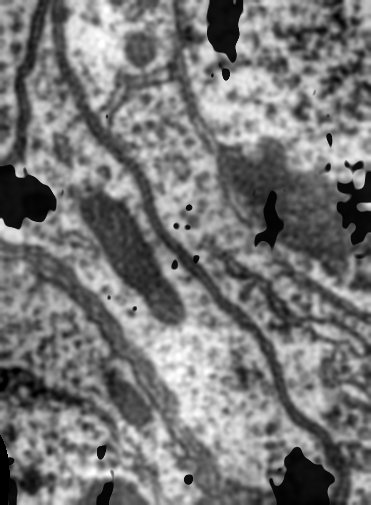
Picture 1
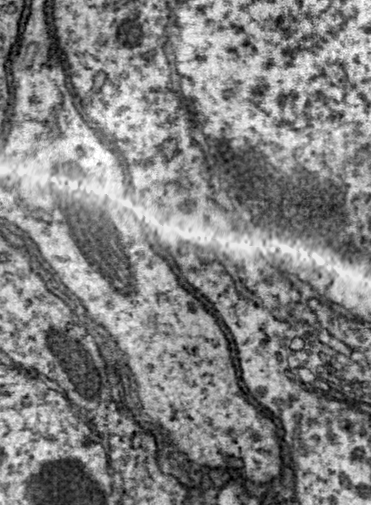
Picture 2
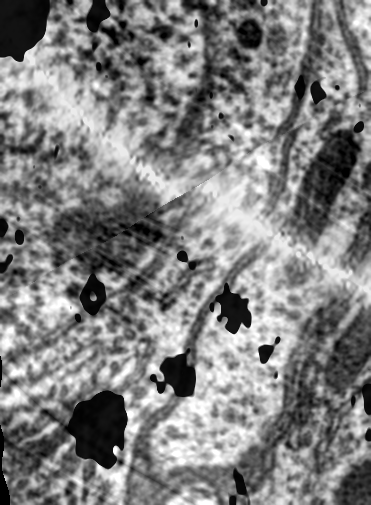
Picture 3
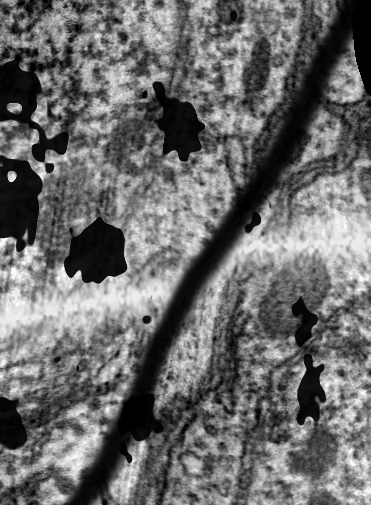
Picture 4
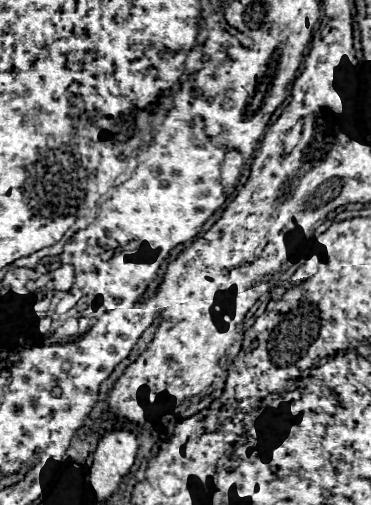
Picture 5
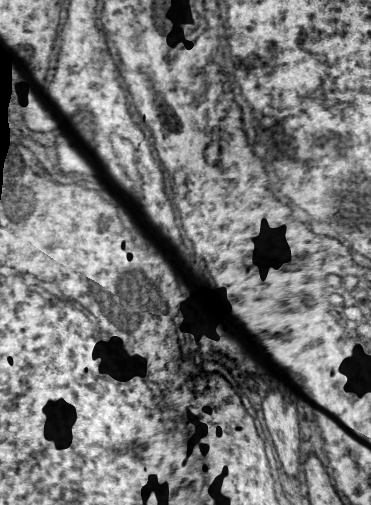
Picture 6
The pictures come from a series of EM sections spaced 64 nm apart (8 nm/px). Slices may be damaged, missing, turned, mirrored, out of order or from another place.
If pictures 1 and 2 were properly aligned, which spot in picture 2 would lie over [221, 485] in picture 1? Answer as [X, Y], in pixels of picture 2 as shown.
[174, 468]

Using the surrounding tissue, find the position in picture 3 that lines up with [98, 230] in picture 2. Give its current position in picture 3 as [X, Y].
[299, 222]

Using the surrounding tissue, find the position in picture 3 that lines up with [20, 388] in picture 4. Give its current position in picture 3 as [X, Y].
[38, 402]

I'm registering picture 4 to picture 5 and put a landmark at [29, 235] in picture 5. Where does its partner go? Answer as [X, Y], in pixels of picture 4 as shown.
[53, 279]

